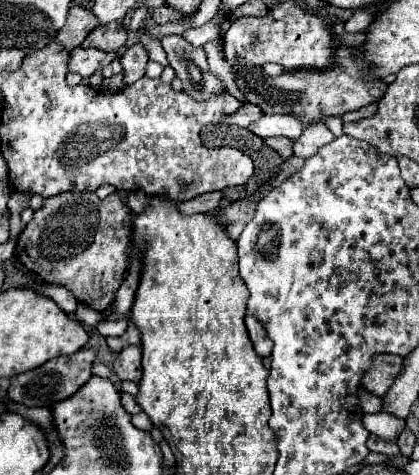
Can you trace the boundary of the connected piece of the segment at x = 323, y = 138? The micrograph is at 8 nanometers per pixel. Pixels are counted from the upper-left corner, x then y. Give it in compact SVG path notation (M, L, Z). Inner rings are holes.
M310 124L302 136L294 142L294 156L300 158L310 158L314 156L314 152L318 152L320 146L328 144L334 140L334 134L328 130L328 126L324 124Z

